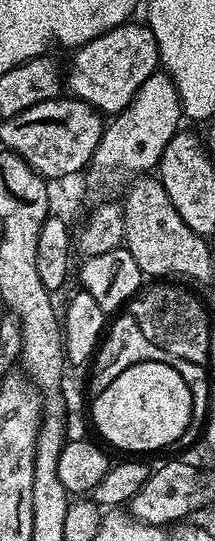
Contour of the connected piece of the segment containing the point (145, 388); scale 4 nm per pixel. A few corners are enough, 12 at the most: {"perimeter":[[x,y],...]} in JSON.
{"perimeter":[[167,362],[121,370],[90,402],[123,454],[178,445],[187,388]]}

